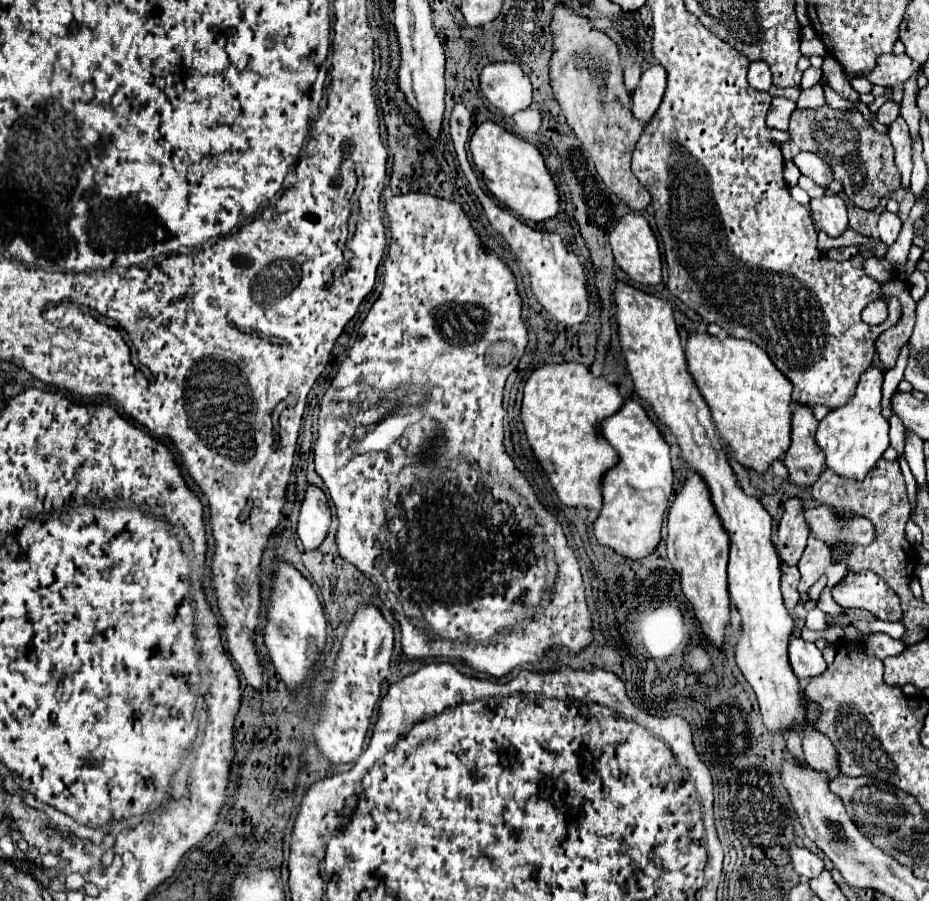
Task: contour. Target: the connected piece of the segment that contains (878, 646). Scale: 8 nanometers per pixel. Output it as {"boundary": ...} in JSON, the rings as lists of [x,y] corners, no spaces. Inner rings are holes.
{"boundary":[[[869,634],[867,642],[865,642],[865,648],[869,654],[877,656],[877,658],[887,658],[887,656],[897,656],[901,654],[907,646],[903,640],[893,640],[891,636],[887,634]]]}

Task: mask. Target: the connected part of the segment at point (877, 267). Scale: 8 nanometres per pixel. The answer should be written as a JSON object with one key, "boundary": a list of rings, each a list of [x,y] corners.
{"boundary":[[[875,257],[866,258],[864,262],[864,271],[867,276],[873,277],[873,279],[879,283],[889,280],[894,274],[893,267],[885,258],[881,260]]]}

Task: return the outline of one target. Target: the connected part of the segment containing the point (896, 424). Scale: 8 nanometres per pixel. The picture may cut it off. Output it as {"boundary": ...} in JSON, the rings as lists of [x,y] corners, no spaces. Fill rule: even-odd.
{"boundary":[[[891,412],[891,418],[889,418],[889,424],[891,424],[891,446],[897,450],[897,452],[903,452],[903,430],[905,426],[901,424],[901,420],[897,418],[897,414]]]}

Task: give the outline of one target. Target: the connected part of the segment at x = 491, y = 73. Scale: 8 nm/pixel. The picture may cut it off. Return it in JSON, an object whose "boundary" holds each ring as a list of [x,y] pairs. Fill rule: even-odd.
{"boundary":[[[493,62],[481,70],[485,98],[505,116],[513,116],[531,104],[531,82],[513,62]]]}

